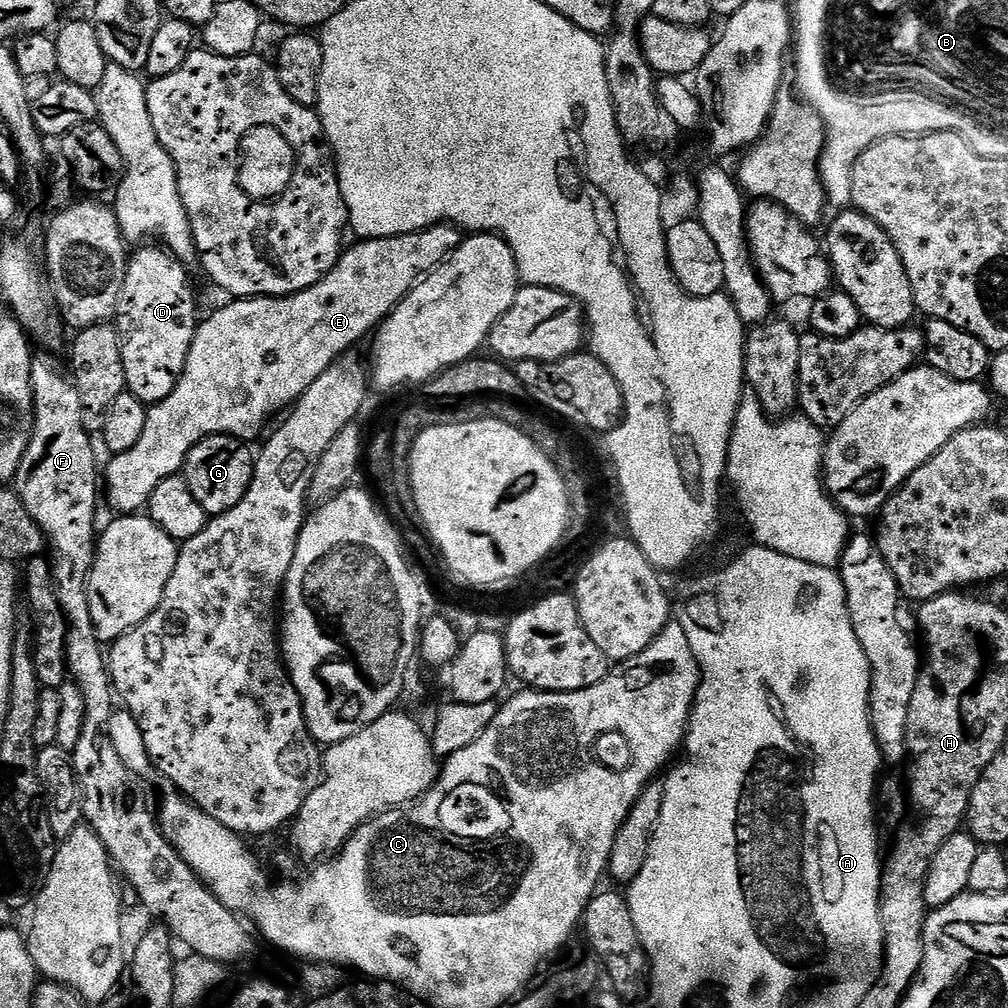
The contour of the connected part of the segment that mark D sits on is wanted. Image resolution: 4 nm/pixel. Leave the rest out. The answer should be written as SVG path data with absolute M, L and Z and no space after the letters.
M163 246L137 247L128 261L115 319L120 320L118 331L127 391L145 406L162 402L174 386L178 386L178 378L194 342L198 315L196 292L188 272L189 269Z

